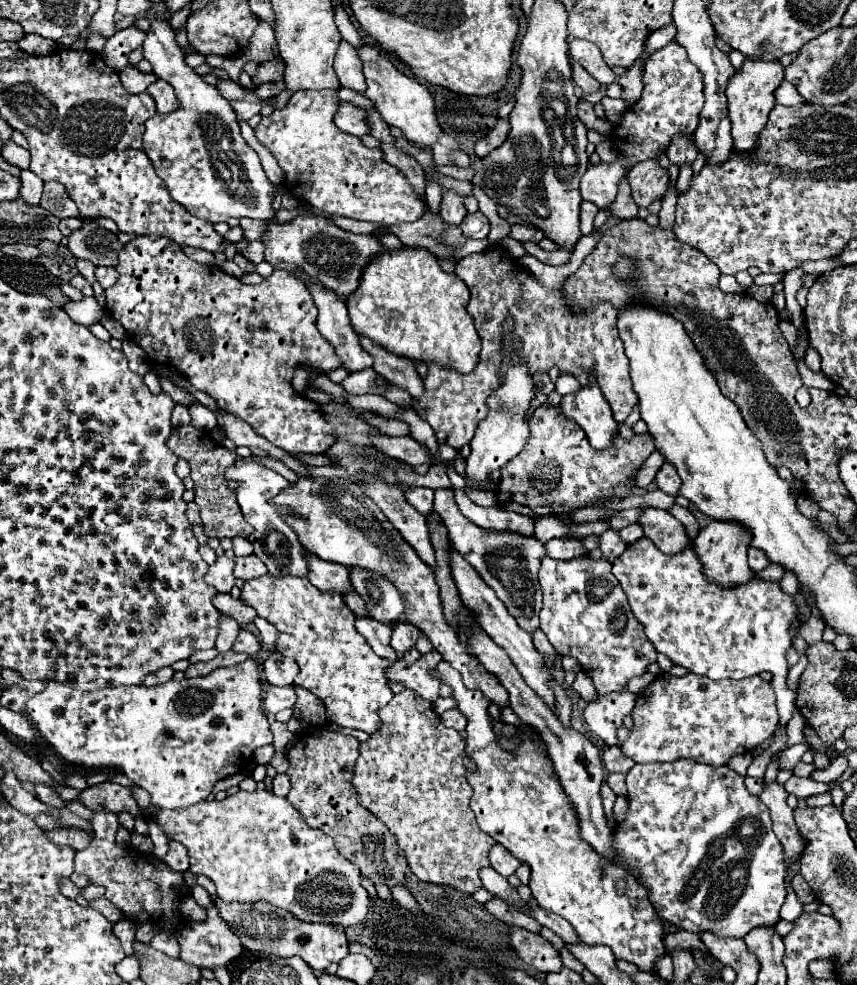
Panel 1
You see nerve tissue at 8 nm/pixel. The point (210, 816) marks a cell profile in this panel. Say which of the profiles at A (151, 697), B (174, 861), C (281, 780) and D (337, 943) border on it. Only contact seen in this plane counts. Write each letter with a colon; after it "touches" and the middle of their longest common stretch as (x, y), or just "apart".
A: touches (183, 808)
B: touches (185, 849)
C: touches (278, 795)
D: touches (281, 908)

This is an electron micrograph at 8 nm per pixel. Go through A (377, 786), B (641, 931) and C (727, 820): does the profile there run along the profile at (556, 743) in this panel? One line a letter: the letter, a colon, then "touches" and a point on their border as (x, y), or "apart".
A: apart
B: touches (566, 792)
C: touches (611, 839)

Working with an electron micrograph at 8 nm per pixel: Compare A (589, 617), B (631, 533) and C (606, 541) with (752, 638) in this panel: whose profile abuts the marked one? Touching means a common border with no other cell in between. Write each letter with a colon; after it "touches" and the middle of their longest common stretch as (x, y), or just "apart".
A: touches (632, 610)
B: touches (636, 540)
C: touches (620, 554)

